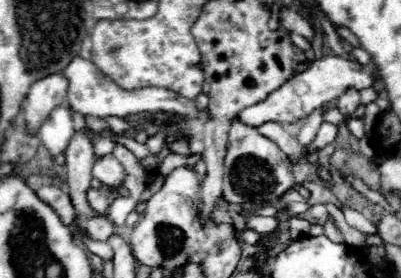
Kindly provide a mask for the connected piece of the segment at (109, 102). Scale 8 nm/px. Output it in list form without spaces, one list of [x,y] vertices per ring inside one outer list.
[[[78,55],[68,63],[68,67],[62,73],[64,73],[64,77],[68,77],[68,83],[70,83],[68,105],[82,115],[128,117],[128,115],[136,115],[136,113],[154,115],[154,113],[160,113],[160,111],[172,111],[172,113],[188,117],[188,119],[198,119],[200,123],[206,123],[210,119],[208,109],[198,109],[192,99],[186,99],[186,97],[182,97],[182,95],[178,95],[170,89],[162,89],[162,87],[144,87],[144,89],[134,89],[134,91],[120,89],[90,59],[82,59]]]

